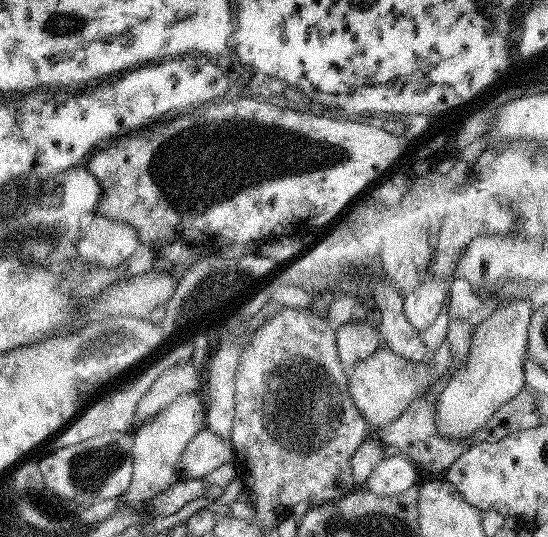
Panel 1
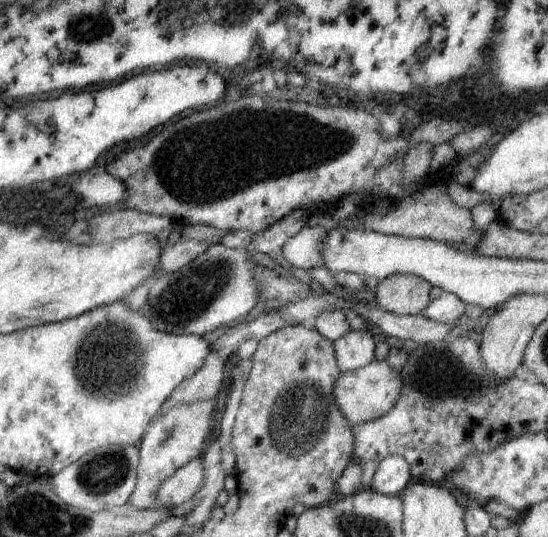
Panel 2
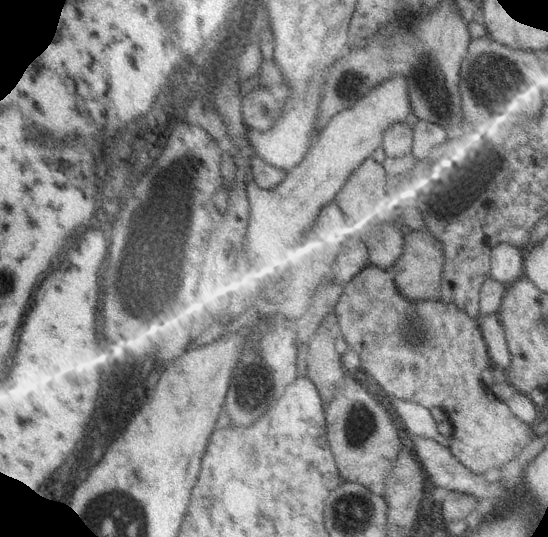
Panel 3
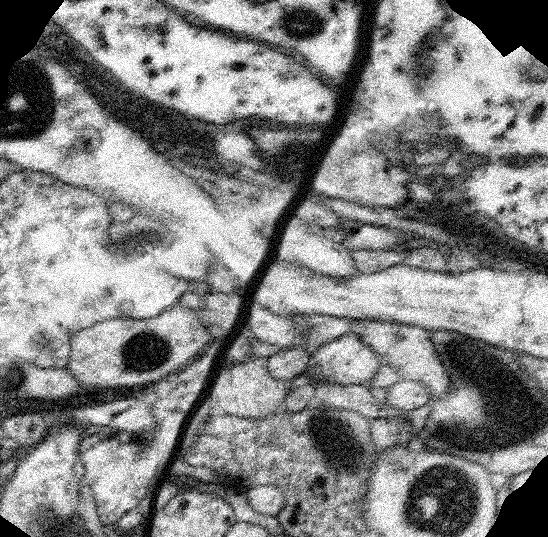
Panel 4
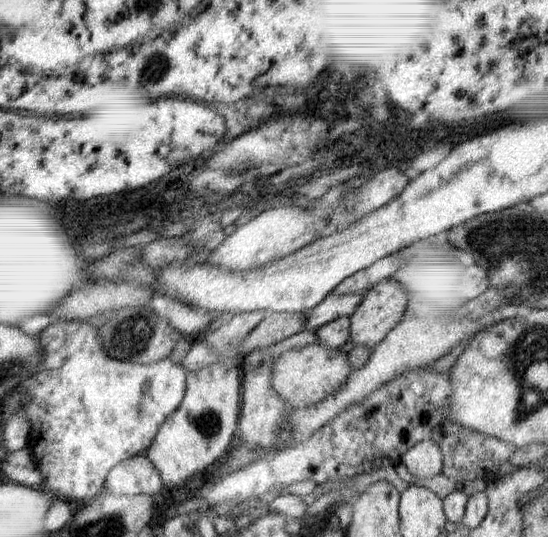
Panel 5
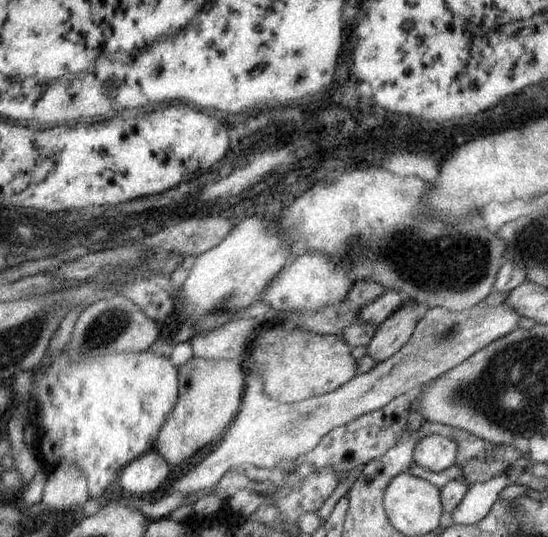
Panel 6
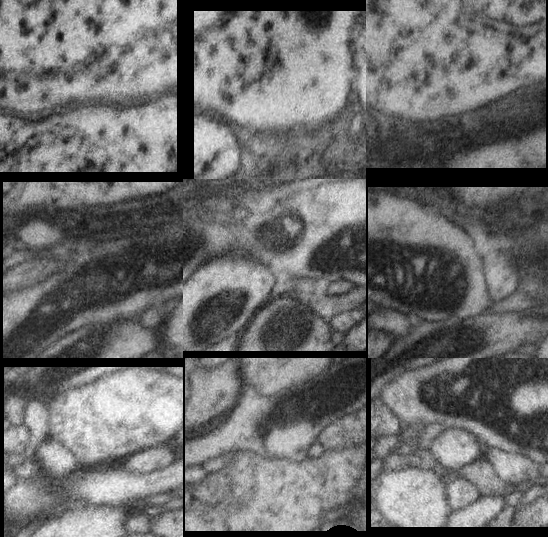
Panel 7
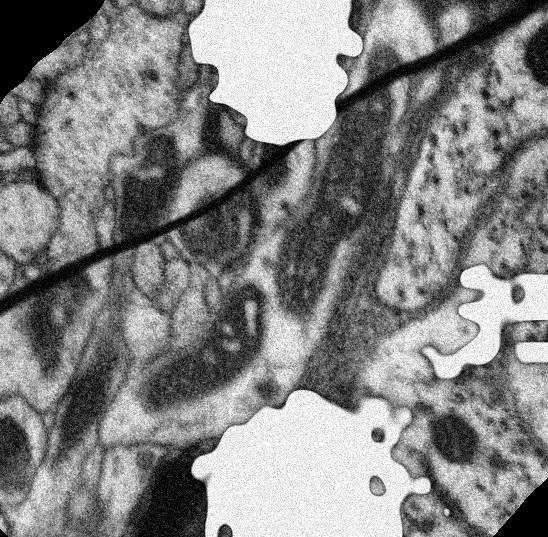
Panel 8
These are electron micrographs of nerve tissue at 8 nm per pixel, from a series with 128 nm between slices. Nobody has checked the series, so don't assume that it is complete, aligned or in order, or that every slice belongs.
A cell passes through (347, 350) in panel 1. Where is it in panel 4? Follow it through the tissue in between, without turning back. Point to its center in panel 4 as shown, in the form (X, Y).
(285, 365)

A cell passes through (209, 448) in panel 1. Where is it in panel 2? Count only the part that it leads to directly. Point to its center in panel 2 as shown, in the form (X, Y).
(182, 486)

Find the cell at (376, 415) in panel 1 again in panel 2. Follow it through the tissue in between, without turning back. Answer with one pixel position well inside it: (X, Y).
(362, 395)

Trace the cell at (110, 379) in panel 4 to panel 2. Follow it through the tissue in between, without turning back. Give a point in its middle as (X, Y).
(171, 440)

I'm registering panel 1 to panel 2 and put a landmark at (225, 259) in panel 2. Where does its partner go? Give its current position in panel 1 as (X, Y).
(229, 279)

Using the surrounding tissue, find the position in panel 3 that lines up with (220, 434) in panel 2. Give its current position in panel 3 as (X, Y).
(386, 405)

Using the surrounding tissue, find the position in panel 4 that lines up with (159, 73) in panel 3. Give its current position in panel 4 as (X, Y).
(471, 166)

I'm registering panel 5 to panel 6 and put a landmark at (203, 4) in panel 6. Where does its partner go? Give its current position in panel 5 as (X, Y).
(209, 9)

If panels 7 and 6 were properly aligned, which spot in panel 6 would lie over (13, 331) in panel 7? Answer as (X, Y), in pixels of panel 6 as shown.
(16, 326)

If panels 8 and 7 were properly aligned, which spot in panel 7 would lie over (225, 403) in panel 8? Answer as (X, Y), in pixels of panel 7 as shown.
(405, 233)

